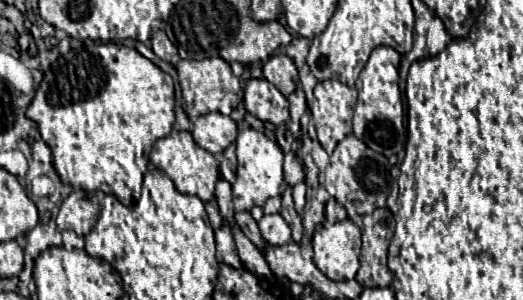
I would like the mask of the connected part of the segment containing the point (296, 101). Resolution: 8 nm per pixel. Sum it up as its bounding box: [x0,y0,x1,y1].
[287,87,307,123]

